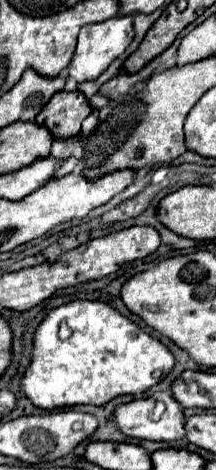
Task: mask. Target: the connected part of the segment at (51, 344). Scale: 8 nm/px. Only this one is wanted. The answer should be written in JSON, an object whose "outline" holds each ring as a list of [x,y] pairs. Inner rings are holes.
{"outline":[[[71,301],[49,311],[33,343],[33,359],[21,387],[41,409],[105,405],[121,395],[141,395],[175,367],[175,355],[159,339],[103,301]]]}

